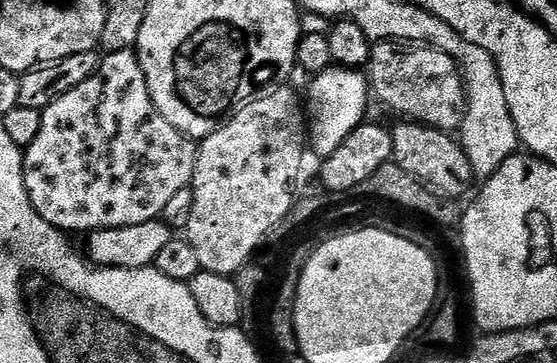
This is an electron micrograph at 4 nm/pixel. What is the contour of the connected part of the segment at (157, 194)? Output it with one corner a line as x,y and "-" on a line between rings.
135,51
110,52
97,63
95,72
85,78
74,90
63,92
57,100
53,100
40,114
41,126
37,137
30,147
23,149
25,188
29,192
29,200
34,210
53,227
60,229
65,234
81,232
87,234
97,232
103,228
117,228
118,226
138,226
138,222
150,222
163,217
166,202
178,194
178,190
189,187
192,183
194,166
196,165
197,145
189,137
183,136
178,129
170,126
166,118
154,106
150,90
146,86
144,71
140,65
140,58

